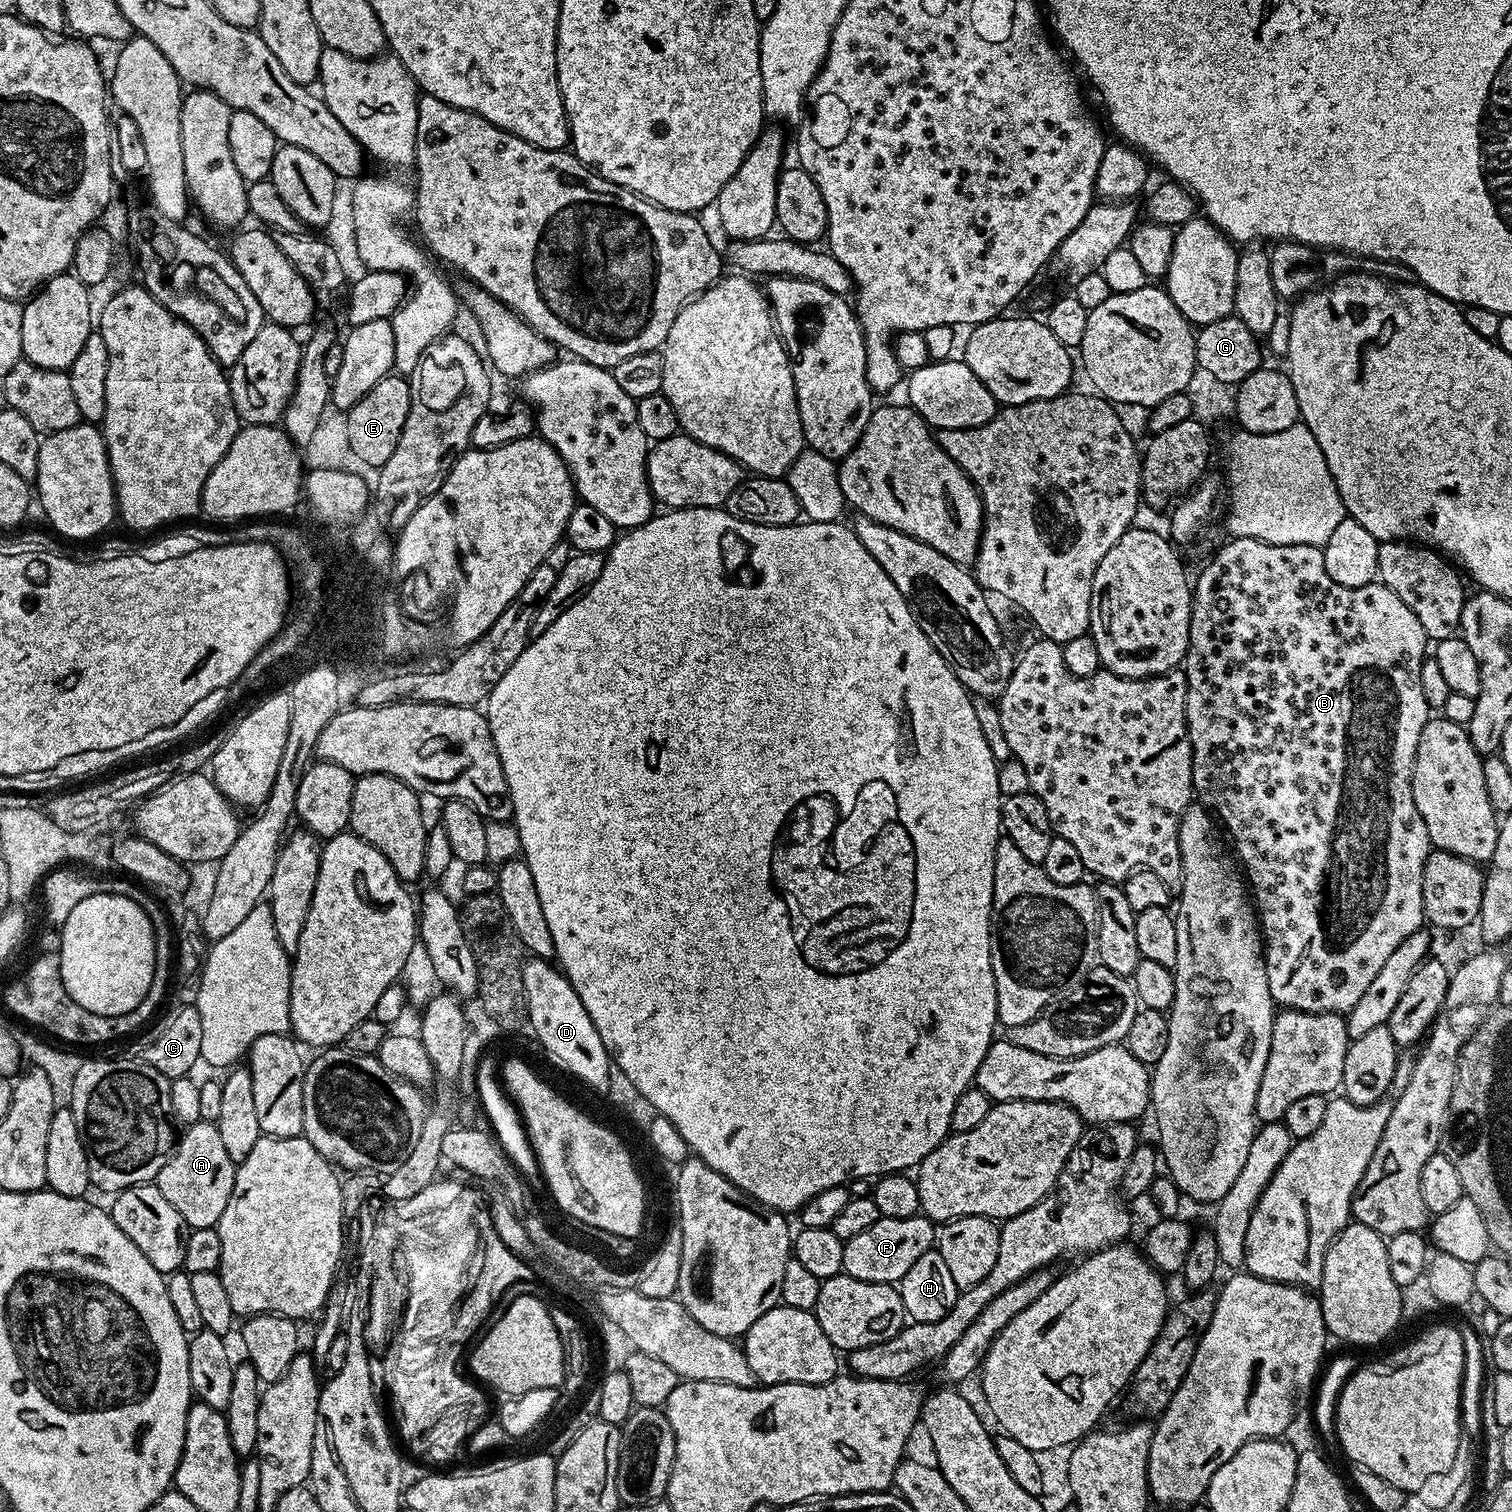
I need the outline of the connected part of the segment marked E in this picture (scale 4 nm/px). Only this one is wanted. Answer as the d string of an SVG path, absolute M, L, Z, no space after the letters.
M389 374L362 398L353 408L347 409L349 442L353 454L368 462L370 466L379 468L394 454L394 446L402 434L402 426L406 426L408 412L412 408L412 389L409 381L400 374Z

